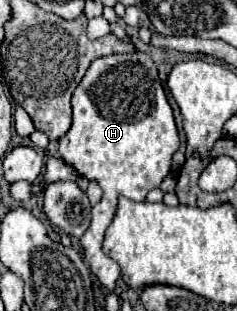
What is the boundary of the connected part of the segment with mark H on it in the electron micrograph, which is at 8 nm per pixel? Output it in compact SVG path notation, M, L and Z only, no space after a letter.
M141 51L113 53L107 57L97 57L89 65L89 69L83 75L81 83L77 85L77 89L73 91L71 105L73 105L73 125L67 131L67 135L63 139L59 139L59 153L61 153L63 161L67 165L71 165L79 175L87 177L89 181L97 181L99 187L103 189L103 197L93 207L93 213L91 213L91 227L79 239L79 243L83 247L83 255L85 255L91 271L97 275L97 279L101 281L101 285L107 291L113 291L115 281L121 275L121 269L111 257L107 257L103 253L101 245L103 245L103 235L115 217L117 199L119 199L119 195L125 195L135 201L145 201L147 193L161 185L161 181L171 171L171 159L173 159L175 151L181 147L179 131L175 125L173 109L171 109L169 99L159 81L157 67L155 67L153 59Z

